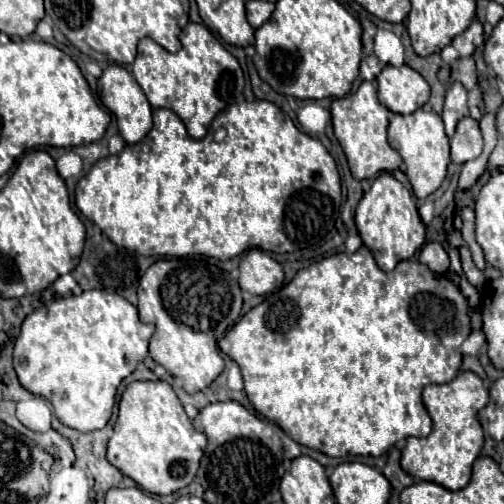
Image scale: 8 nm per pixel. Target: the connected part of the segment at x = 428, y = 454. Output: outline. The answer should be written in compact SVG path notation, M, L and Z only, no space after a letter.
M459 372L447 384L429 384L423 388L423 404L433 418L433 430L425 438L407 438L401 454L401 466L415 480L441 484L449 490L461 490L469 484L471 464L483 448L483 428L477 412L489 402L489 392L483 388L475 372Z

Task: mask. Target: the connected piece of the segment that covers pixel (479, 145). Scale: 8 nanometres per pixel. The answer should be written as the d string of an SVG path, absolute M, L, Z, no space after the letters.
M471 116L459 120L455 136L451 138L451 160L457 164L465 164L477 158L483 150L483 138L479 130L479 122Z

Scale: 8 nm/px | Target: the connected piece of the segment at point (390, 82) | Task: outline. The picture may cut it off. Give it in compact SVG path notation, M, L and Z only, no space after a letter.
M385 66L377 76L379 84L379 102L395 114L413 114L429 100L427 80L409 68L403 66Z

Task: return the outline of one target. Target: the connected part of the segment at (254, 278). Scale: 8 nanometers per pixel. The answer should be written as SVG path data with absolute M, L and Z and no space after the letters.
M253 248L241 256L239 286L251 294L263 296L283 286L283 268L267 252Z

